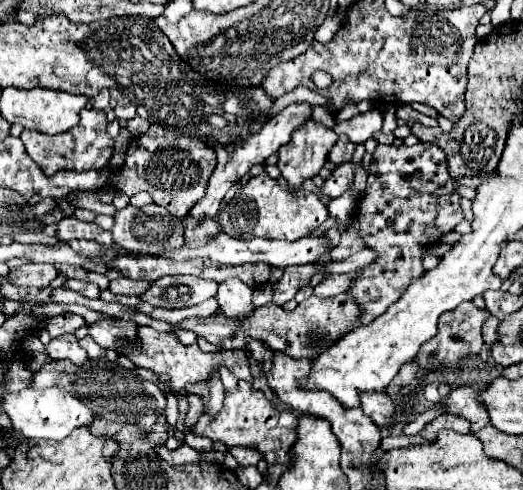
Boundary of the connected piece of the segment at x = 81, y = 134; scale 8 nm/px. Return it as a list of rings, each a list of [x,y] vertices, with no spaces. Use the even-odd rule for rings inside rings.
[[[83,109],[79,113],[81,121],[71,131],[63,135],[39,135],[39,131],[23,131],[21,141],[27,147],[27,155],[41,167],[45,175],[55,175],[57,171],[83,171],[83,169],[105,169],[113,155],[113,141],[107,135],[107,117],[97,109]]]

